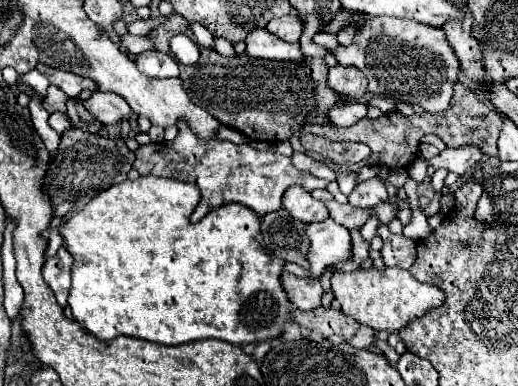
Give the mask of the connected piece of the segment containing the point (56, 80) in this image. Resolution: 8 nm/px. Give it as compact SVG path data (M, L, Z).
M38 64L36 68L38 68L38 72L42 72L50 80L50 84L58 86L66 96L70 96L70 72L56 70L56 68L50 68L46 64Z

